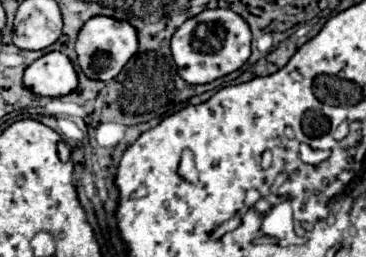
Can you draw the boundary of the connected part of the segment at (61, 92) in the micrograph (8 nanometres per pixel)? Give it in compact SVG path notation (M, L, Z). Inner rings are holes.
M49 52L27 66L23 84L37 96L65 96L77 86L77 74L71 60L61 52Z

